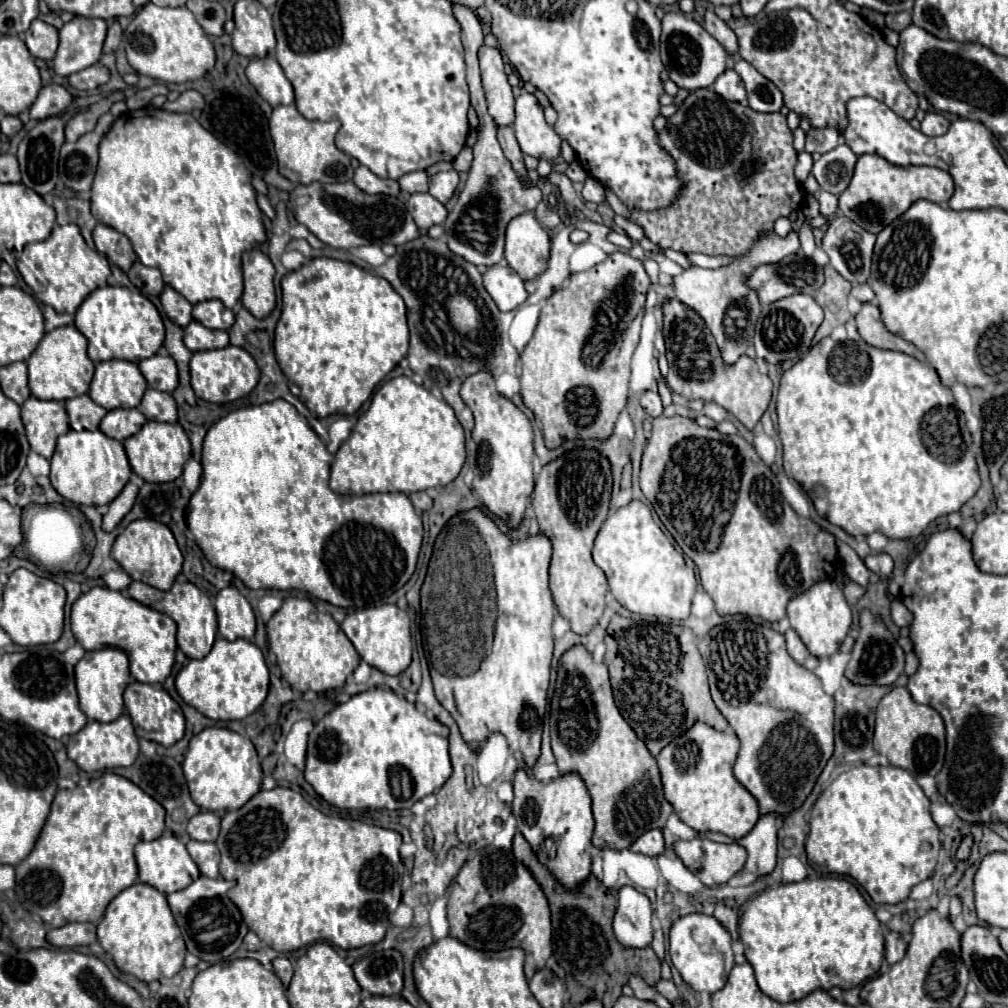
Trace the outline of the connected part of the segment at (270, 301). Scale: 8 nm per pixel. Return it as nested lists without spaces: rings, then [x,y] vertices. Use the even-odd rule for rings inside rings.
[[[251,248],[243,252],[243,278],[245,290],[241,296],[243,306],[259,318],[265,318],[275,308],[275,268],[265,252]]]

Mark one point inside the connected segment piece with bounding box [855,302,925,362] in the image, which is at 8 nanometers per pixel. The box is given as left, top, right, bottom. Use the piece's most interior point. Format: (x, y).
(872, 330)

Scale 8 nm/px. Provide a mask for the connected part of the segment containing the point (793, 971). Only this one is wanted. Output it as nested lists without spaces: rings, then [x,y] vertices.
[[[805,878],[801,882],[791,882],[791,884],[779,884],[777,888],[771,888],[771,890],[765,890],[761,894],[757,894],[755,898],[751,898],[741,914],[741,922],[739,922],[739,940],[741,944],[745,946],[745,958],[747,962],[753,966],[755,970],[755,978],[757,978],[757,984],[759,988],[773,1000],[777,1002],[795,1002],[795,1000],[801,1000],[803,996],[811,994],[813,990],[817,988],[823,988],[823,990],[831,990],[833,986],[839,986],[843,990],[849,990],[853,986],[859,986],[863,984],[865,980],[873,978],[879,974],[879,966],[883,962],[883,952],[885,952],[885,930],[881,926],[881,922],[875,918],[875,912],[869,908],[869,904],[863,900],[863,896],[859,894],[859,890],[843,880],[843,878]]]

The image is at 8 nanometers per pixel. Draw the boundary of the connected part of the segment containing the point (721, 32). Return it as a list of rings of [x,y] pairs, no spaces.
[[[709,6],[707,12],[705,12],[705,30],[707,30],[719,44],[723,44],[727,52],[737,54],[737,36],[735,36],[735,32],[713,12],[713,6]]]

